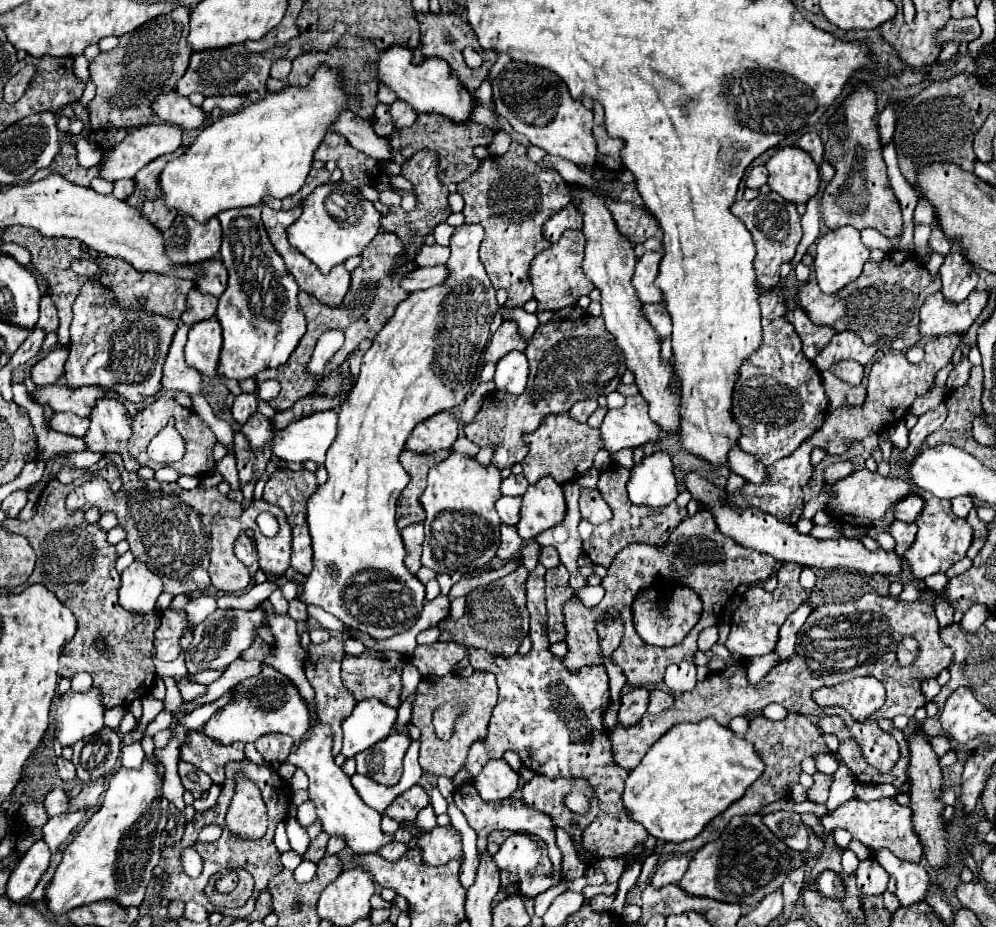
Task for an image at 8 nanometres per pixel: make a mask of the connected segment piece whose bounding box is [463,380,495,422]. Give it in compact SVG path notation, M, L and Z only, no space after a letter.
M493 380L477 384L475 392L473 392L473 394L471 394L471 396L465 400L465 404L463 404L463 422L471 422L473 414L475 414L475 412L479 410L479 406L481 406L481 402L483 402L485 394L487 394L487 392L491 392L491 390L495 390Z

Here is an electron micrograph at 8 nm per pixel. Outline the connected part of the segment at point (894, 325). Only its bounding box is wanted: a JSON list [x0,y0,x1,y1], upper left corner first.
[797,250,941,352]

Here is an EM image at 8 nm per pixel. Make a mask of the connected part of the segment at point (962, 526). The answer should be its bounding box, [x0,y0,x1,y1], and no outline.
[905,490,973,578]

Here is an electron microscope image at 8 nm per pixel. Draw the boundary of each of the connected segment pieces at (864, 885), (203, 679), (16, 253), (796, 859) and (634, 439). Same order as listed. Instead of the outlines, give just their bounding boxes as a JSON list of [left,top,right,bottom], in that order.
[[857,858,889,896],[186,670,224,686],[9,245,31,267],[679,814,805,906],[599,394,659,454]]

